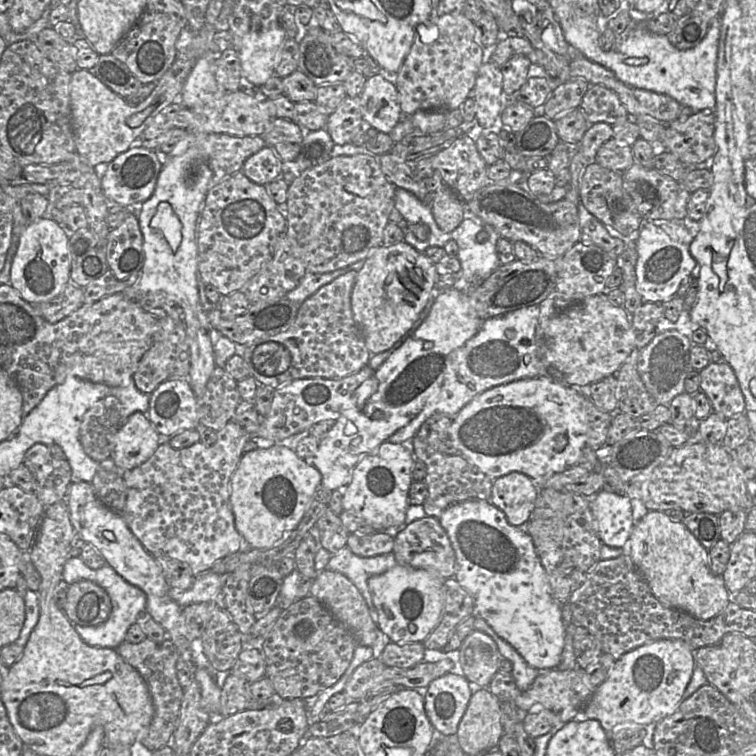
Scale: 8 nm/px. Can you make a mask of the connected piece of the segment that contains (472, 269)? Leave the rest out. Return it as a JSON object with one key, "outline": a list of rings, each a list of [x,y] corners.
{"outline":[[[466,216],[448,239],[454,240],[458,245],[457,258],[461,268],[455,274],[453,284],[453,288],[458,291],[472,289],[500,266],[496,252],[500,236],[492,227],[486,226],[488,238],[484,242],[478,242],[477,234],[481,230],[481,223]]]}

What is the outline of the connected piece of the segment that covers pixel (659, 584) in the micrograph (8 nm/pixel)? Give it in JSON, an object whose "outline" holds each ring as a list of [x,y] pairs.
{"outline":[[[648,511],[634,524],[628,540],[628,555],[664,606],[684,611],[699,620],[722,613],[730,601],[723,577],[711,569],[709,551],[693,536],[683,521],[674,521],[664,511]]]}

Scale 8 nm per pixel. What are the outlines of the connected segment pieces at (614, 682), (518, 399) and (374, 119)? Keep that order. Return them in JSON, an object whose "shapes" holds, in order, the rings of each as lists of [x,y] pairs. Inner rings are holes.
{"shapes":[[[[663,639],[637,647],[617,659],[607,677],[598,686],[588,702],[584,713],[578,713],[576,721],[597,720],[611,741],[612,730],[618,724],[634,722],[649,725],[672,715],[682,702],[685,689],[692,677],[695,667],[695,651],[685,642],[676,639]]],[[[543,376],[529,379],[516,380],[507,384],[490,388],[477,396],[475,396],[467,405],[465,405],[455,416],[453,416],[452,424],[449,429],[449,437],[454,447],[459,453],[475,468],[484,473],[489,479],[495,479],[507,475],[511,472],[520,472],[531,478],[537,486],[542,486],[543,483],[553,474],[561,473],[574,466],[580,459],[583,449],[586,446],[588,436],[588,413],[587,413],[587,398],[582,395],[579,389],[566,385],[555,379]],[[558,435],[565,435],[568,443],[566,448],[558,453],[554,449],[554,441]]],[[[378,73],[366,79],[359,98],[364,123],[390,133],[401,115],[396,85]]]]}

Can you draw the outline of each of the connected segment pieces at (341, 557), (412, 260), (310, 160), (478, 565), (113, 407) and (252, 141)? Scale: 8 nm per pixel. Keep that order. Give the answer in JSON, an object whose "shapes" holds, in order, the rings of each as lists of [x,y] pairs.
{"shapes":[[[[346,545],[331,556],[327,569],[343,574],[355,585],[364,598],[375,625],[379,628],[378,612],[373,603],[368,580],[374,575],[383,574],[395,564],[393,551],[373,557],[360,557]]],[[[405,241],[391,246],[381,245],[357,266],[351,294],[351,310],[371,355],[389,350],[411,329],[427,304],[437,275],[437,267],[429,257]]],[[[326,129],[305,132],[298,155],[282,165],[281,177],[290,183],[305,170],[319,166],[331,158],[334,142]]],[[[484,500],[451,505],[442,512],[439,521],[455,552],[457,567],[454,578],[472,596],[476,614],[509,643],[528,665],[537,670],[557,668],[564,647],[562,607],[551,594],[547,573],[525,527],[512,526],[500,509],[491,501]]],[[[115,396],[97,401],[84,415],[80,442],[84,452],[97,463],[111,461],[116,436],[121,430],[122,406]]],[[[225,133],[210,134],[204,141],[213,172],[212,185],[243,169],[247,158],[265,146],[261,136],[236,137]]]]}

